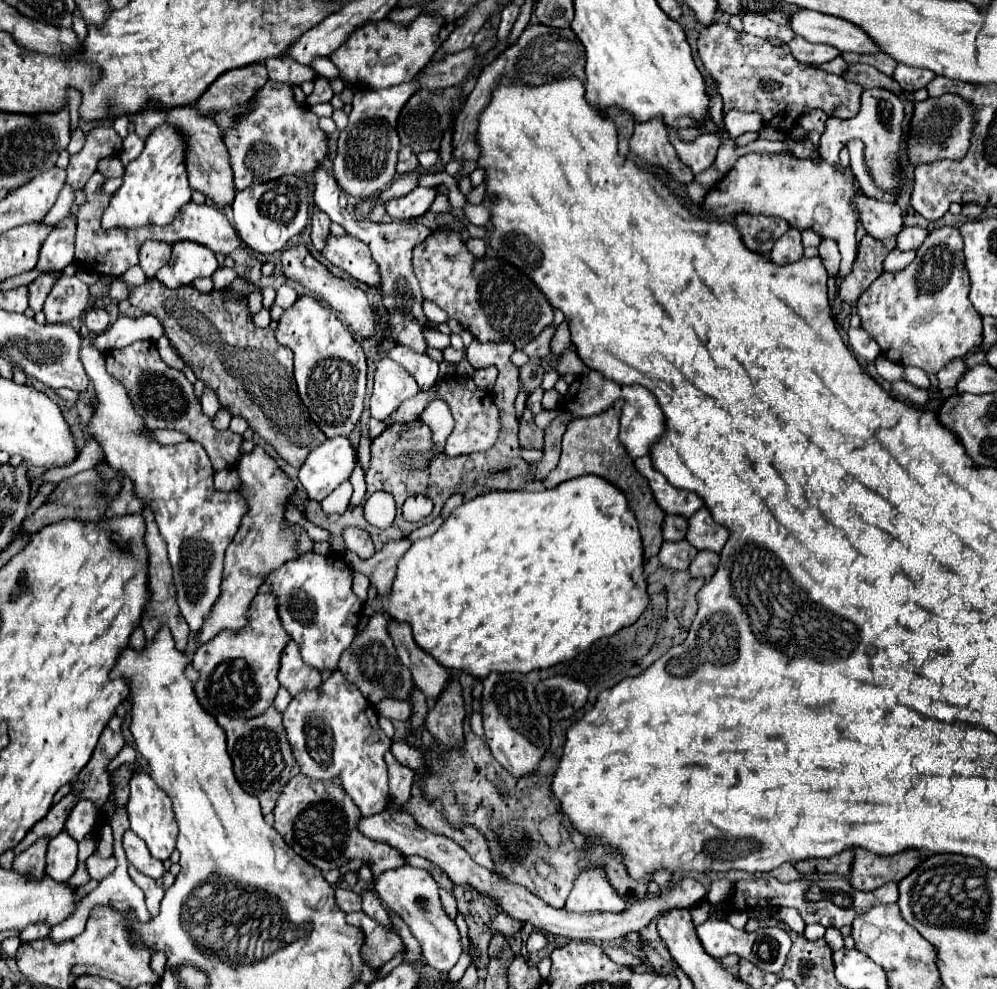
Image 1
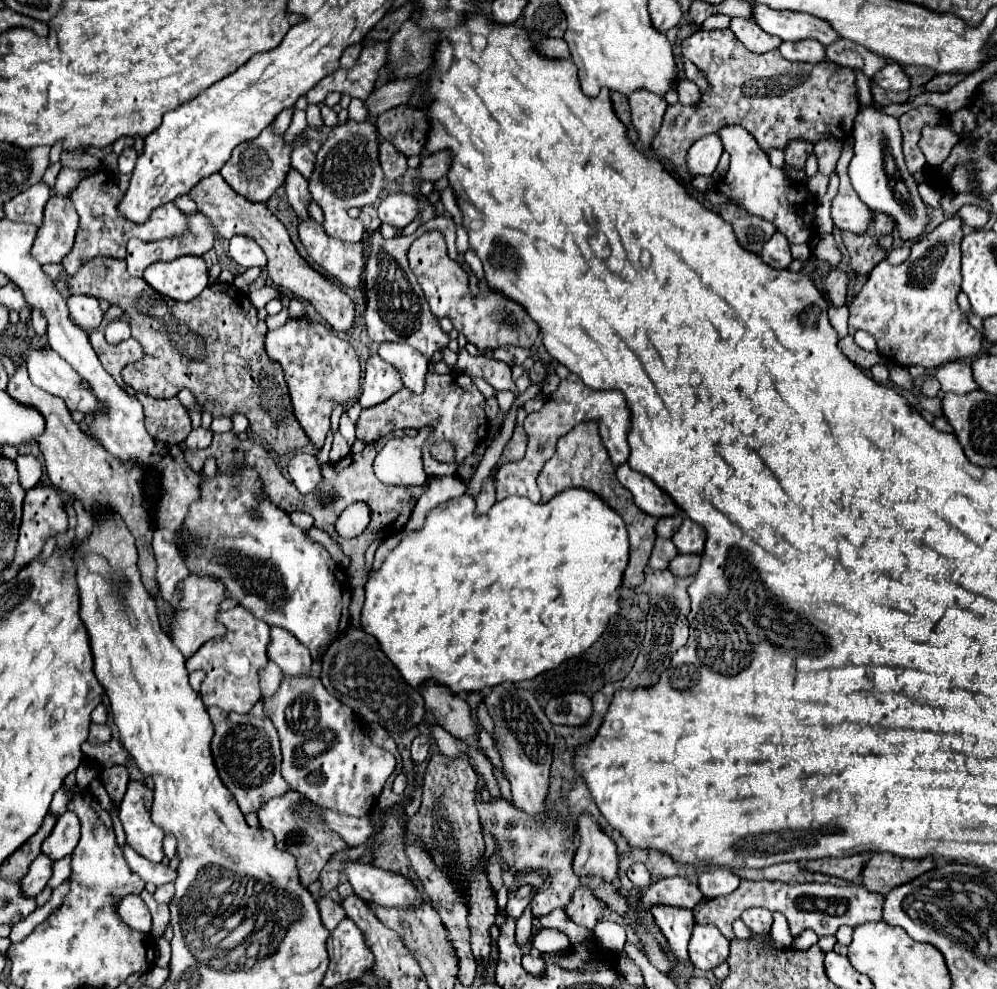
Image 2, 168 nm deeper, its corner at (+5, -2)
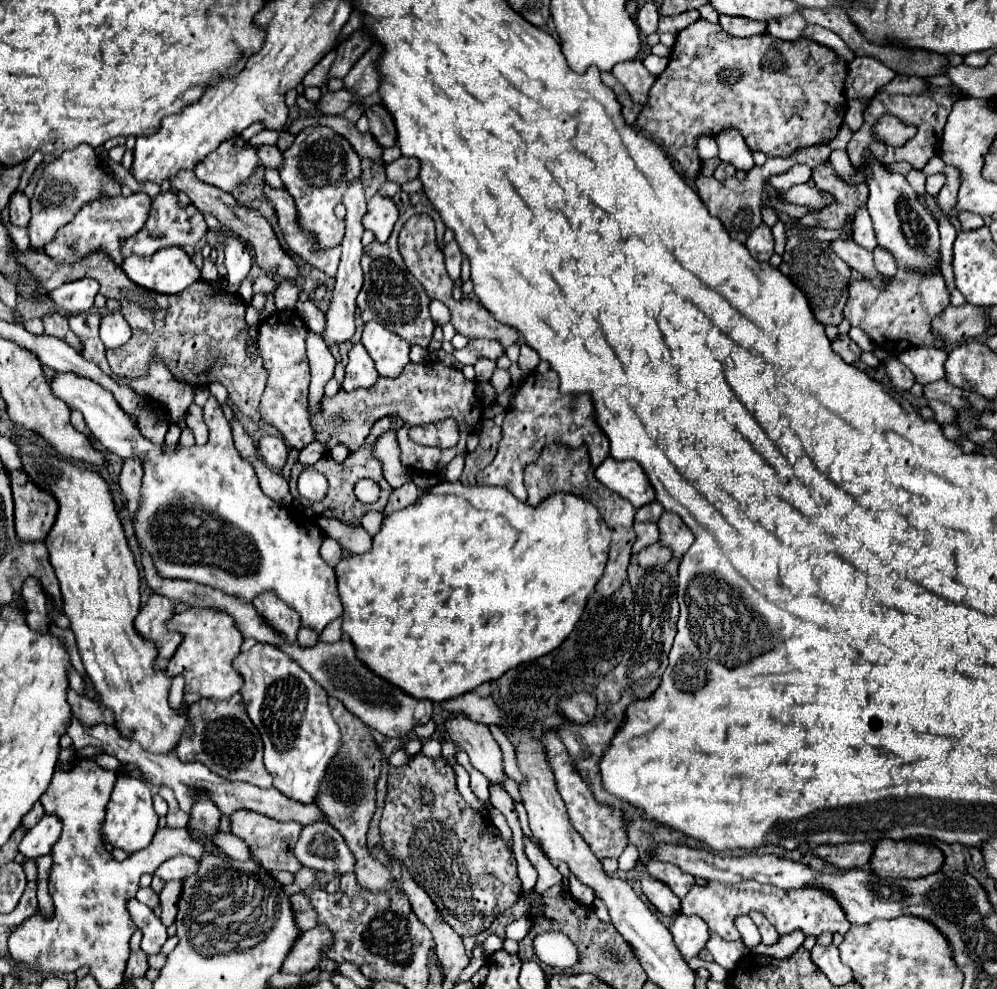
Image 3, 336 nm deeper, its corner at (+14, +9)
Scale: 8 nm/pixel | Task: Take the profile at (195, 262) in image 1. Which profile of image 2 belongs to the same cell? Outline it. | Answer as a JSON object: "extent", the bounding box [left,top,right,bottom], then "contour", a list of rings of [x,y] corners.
{"extent":[144,255,208,301],"contour":[[[182,255],[168,263],[152,263],[144,271],[144,279],[152,289],[170,299],[190,301],[208,285],[208,269],[202,257]]]}

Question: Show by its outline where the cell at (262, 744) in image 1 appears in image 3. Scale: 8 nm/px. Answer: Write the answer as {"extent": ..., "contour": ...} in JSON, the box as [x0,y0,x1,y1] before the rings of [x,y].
{"extent":[177,694,271,788],"contour":[[[233,694],[229,700],[201,700],[193,706],[189,706],[189,722],[193,726],[193,732],[181,734],[177,756],[185,762],[203,762],[213,774],[225,778],[225,780],[241,780],[255,784],[259,788],[271,786],[271,776],[265,772],[265,766],[261,764],[261,736],[257,728],[253,728],[249,716],[245,716],[245,706],[241,702],[239,694]]]}

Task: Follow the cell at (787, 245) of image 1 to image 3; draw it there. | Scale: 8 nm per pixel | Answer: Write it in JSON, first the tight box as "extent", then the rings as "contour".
{"extent":[745,224,773,262],"contour":[[[761,224],[755,232],[749,234],[747,242],[745,242],[747,250],[751,252],[751,256],[759,262],[769,262],[771,254],[773,254],[773,236],[771,236],[771,228],[767,228],[765,224]]]}

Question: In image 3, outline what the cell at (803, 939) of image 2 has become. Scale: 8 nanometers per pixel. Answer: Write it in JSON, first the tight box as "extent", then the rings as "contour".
{"extent":[753,932,805,960],"contour":[[[793,932],[793,934],[781,936],[781,940],[777,944],[773,944],[773,946],[759,944],[753,952],[763,954],[763,956],[771,956],[771,958],[777,958],[777,960],[785,960],[803,944],[803,940],[805,940],[803,932]]]}

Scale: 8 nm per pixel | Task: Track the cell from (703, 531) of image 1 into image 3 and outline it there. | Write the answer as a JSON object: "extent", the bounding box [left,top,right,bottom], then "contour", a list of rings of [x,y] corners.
{"extent":[657,512,693,558],"contour":[[[665,512],[659,518],[657,526],[659,526],[659,534],[661,534],[659,542],[663,546],[667,546],[673,552],[673,556],[681,558],[693,544],[693,532],[683,524],[683,520],[677,514]]]}

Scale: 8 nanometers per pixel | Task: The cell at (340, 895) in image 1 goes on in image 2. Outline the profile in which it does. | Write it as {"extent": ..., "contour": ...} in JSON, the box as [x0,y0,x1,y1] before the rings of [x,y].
{"extent":[318,897,346,931],"contour":[[[320,897],[320,899],[318,899],[318,907],[320,907],[322,923],[324,923],[324,927],[330,929],[330,931],[346,917],[346,911],[344,911],[342,903],[332,901],[332,899],[328,899],[328,897]]]}

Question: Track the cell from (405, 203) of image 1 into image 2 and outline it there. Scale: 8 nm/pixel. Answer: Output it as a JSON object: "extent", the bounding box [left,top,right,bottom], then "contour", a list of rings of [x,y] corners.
{"extent":[378,193,418,229],"contour":[[[392,193],[380,203],[378,217],[382,223],[402,229],[418,217],[418,199],[408,193]]]}

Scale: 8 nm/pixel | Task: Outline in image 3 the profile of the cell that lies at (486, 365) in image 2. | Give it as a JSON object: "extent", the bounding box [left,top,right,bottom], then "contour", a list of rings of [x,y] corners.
{"extent":[475,360,495,382],"contour":[[[479,360],[477,364],[475,364],[475,374],[477,374],[477,378],[479,378],[479,382],[487,382],[489,378],[491,378],[491,374],[493,374],[493,370],[495,370],[495,362],[493,360]]]}

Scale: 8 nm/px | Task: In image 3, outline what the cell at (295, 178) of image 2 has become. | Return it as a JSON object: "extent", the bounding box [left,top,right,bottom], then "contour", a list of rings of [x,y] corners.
{"extent":[257,144,281,168],"contour":[[[261,144],[261,146],[257,146],[257,156],[259,156],[261,164],[265,164],[265,166],[271,166],[271,168],[281,166],[281,152],[277,146]]]}

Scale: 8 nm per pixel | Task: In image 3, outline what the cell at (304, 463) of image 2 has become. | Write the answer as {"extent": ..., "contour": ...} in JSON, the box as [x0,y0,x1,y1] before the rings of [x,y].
{"extent":[257,436,289,470],"contour":[[[263,436],[257,444],[257,450],[259,450],[261,460],[267,462],[267,466],[273,470],[281,470],[287,462],[289,448],[287,448],[285,440],[279,436]]]}

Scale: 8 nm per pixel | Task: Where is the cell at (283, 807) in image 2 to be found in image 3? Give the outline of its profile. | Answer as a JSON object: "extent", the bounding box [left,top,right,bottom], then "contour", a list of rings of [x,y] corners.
{"extent":[231,810,303,874],"contour":[[[237,810],[231,814],[231,832],[249,846],[249,852],[253,852],[255,860],[265,870],[287,870],[295,874],[301,868],[301,864],[297,864],[297,858],[293,856],[293,840],[297,840],[301,828],[303,826],[297,822],[277,822],[273,818],[257,816],[257,812]]]}

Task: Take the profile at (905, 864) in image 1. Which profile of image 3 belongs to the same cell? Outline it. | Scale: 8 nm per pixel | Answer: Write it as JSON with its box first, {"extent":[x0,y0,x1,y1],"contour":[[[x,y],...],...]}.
{"extent":[871,840,943,878],"contour":[[[881,840],[875,844],[875,852],[873,852],[873,860],[871,860],[871,868],[877,876],[881,878],[925,878],[933,872],[939,872],[943,866],[943,852],[933,846],[933,844],[921,844],[915,840]]]}

